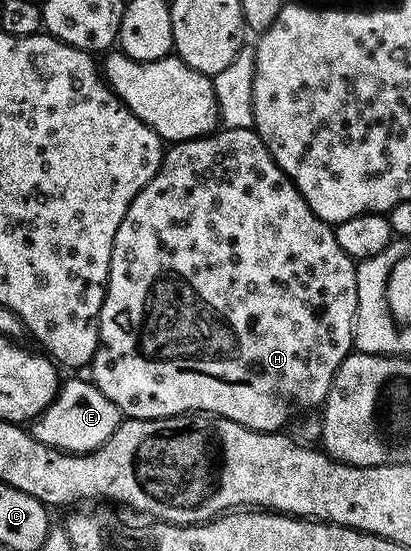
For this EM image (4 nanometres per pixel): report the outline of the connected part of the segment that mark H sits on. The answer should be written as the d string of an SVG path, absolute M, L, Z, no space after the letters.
M223 127L207 136L171 143L165 149L162 165L158 168L158 173L152 178L152 182L148 182L148 186L144 186L144 190L140 190L140 194L136 194L136 198L132 198L132 202L124 214L124 222L120 222L120 230L116 230L116 238L112 246L110 277L106 279L106 297L102 303L100 318L98 319L98 349L92 361L92 369L94 368L92 383L103 392L109 402L115 403L123 417L131 420L163 420L165 416L209 414L211 416L223 416L240 426L251 428L254 432L276 432L285 429L284 426L290 419L293 421L295 418L301 417L307 410L314 410L325 404L326 395L332 386L332 378L336 374L340 362L344 362L344 358L350 355L354 348L354 320L356 317L358 317L358 270L356 262L348 254L344 254L344 250L340 250L340 242L336 242L333 227L324 223L308 206L308 202L304 202L300 190L296 190L296 186L290 181L288 174L284 174L284 170L280 170L280 166L274 161L268 150L268 146L264 146L264 142L253 128Z

